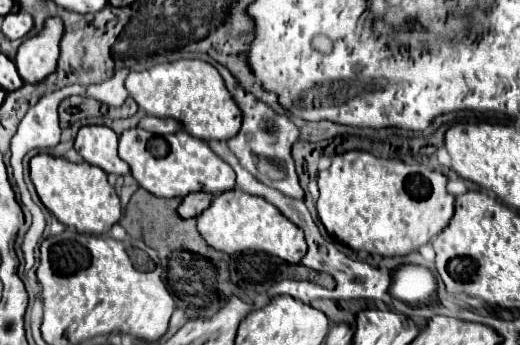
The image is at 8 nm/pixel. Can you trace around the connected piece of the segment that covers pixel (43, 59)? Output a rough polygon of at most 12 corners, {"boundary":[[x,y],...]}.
{"boundary":[[62,19],[20,45],[16,67],[26,83],[56,69]]}

